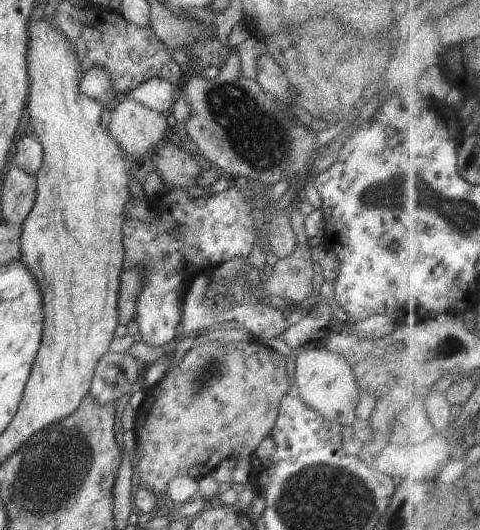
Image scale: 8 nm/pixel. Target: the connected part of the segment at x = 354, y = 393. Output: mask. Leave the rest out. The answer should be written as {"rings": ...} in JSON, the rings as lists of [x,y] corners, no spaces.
{"rings":[[[303,346],[297,349],[295,362],[295,392],[300,399],[327,421],[341,426],[352,425],[357,417],[355,407],[361,394],[352,368],[337,353],[325,347]]]}

